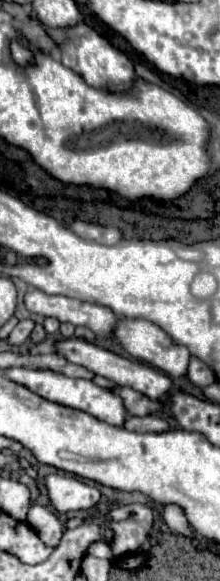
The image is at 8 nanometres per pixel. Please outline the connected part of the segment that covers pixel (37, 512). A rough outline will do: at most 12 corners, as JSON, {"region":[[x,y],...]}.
{"region":[[31,505],[27,519],[46,545],[56,547],[65,527],[51,509]]}

